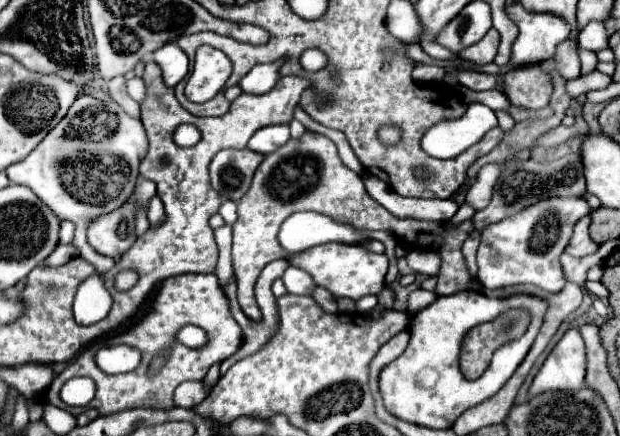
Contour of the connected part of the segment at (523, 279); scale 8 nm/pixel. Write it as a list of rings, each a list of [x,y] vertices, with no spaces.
[[[549,197],[517,215],[505,217],[481,231],[481,245],[477,253],[479,275],[477,279],[487,289],[503,289],[519,283],[531,283],[545,291],[557,293],[565,285],[559,255],[567,247],[573,225],[591,213],[585,197]]]

